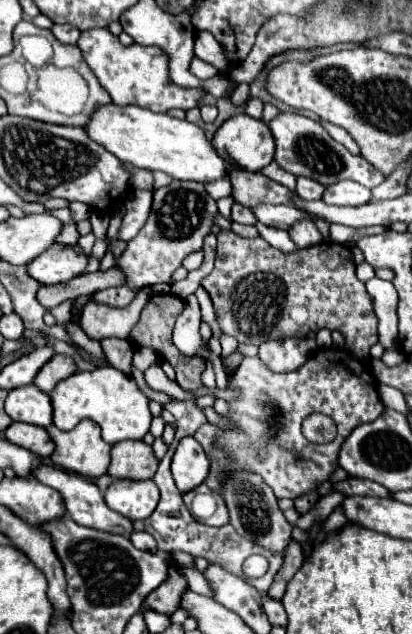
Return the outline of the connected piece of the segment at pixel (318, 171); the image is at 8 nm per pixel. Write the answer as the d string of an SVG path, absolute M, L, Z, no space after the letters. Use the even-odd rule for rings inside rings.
M280 112L280 116L276 116L268 126L276 140L274 160L280 164L280 168L292 172L294 176L308 176L324 186L340 180L354 180L366 188L374 188L384 180L384 176L362 156L350 154L340 142L336 142L318 120L306 118L296 112Z

